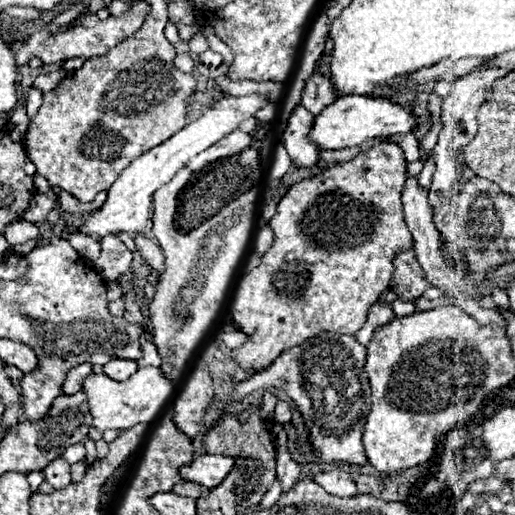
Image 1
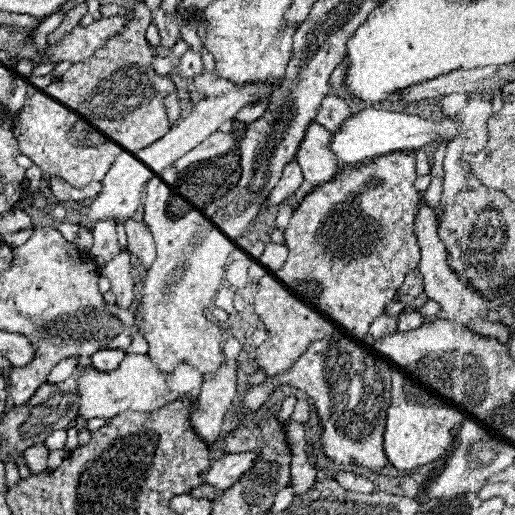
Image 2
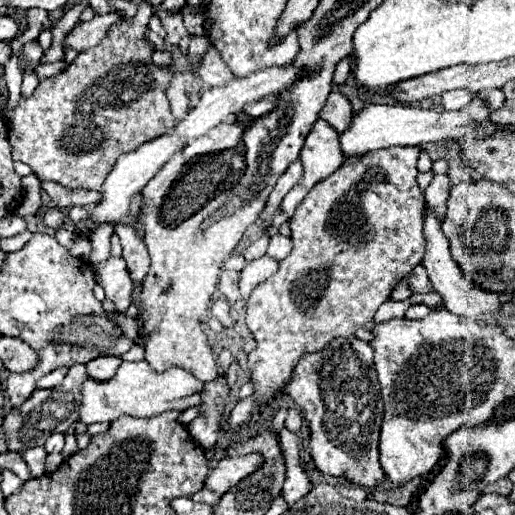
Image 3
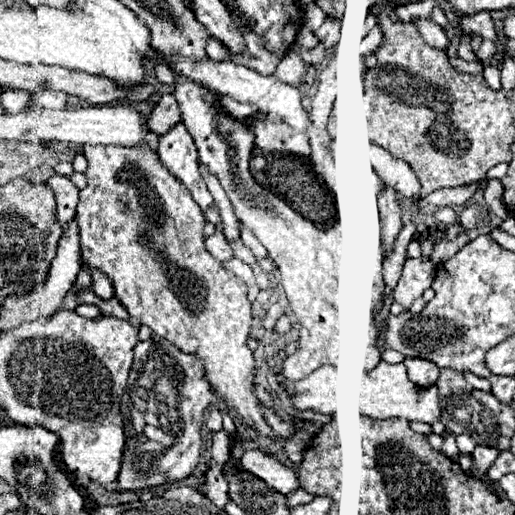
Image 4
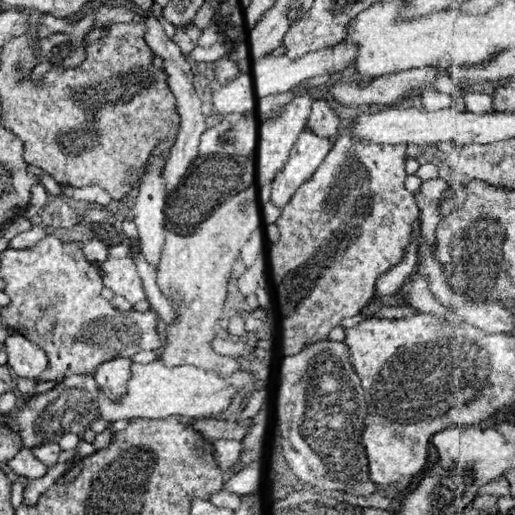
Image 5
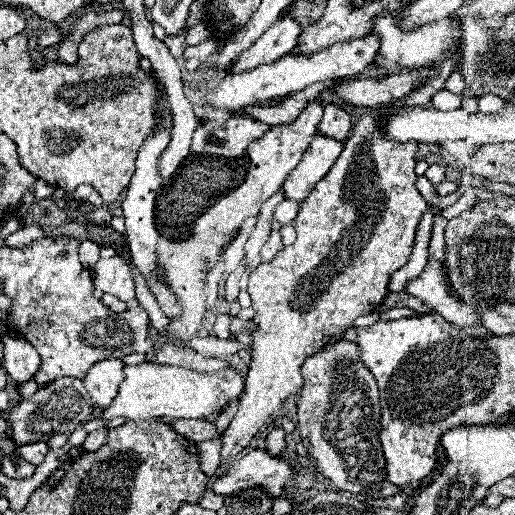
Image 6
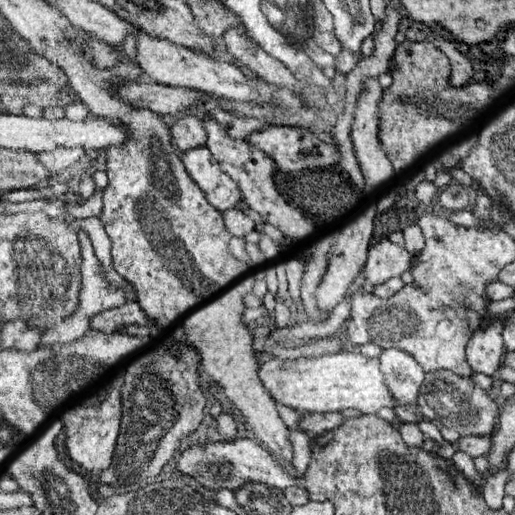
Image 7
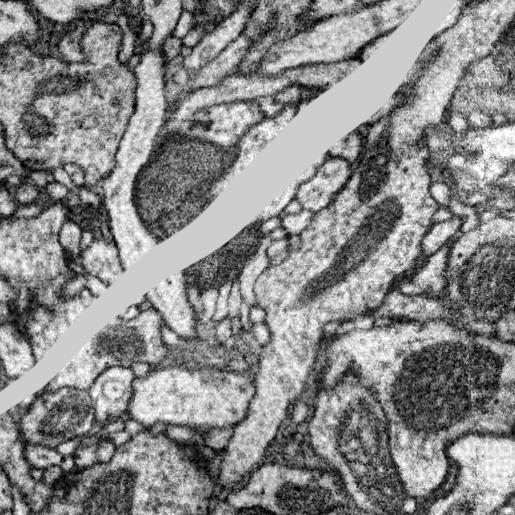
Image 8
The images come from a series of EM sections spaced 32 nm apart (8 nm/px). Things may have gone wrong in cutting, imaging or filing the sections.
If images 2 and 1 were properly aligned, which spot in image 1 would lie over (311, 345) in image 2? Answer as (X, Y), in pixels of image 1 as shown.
(286, 350)

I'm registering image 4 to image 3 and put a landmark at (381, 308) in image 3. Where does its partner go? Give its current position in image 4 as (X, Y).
(121, 307)

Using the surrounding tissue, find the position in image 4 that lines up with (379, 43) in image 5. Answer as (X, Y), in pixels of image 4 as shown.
(110, 42)

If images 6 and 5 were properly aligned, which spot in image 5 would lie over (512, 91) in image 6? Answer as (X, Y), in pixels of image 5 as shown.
(501, 91)

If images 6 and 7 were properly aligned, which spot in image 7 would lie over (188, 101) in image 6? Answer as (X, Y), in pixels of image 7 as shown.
(336, 114)

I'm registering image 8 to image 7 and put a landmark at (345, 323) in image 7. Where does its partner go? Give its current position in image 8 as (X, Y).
(162, 340)

